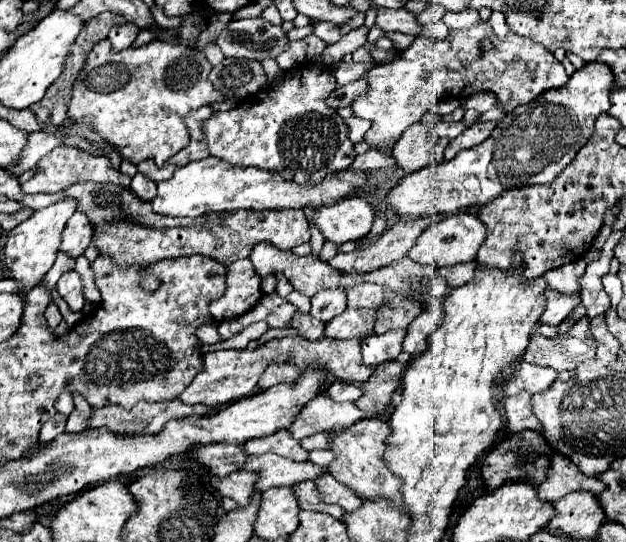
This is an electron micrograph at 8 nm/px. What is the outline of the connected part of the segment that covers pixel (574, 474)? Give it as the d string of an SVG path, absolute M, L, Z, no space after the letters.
M556 453L550 461L550 469L546 473L544 483L538 487L538 499L542 503L556 503L566 493L572 491L590 491L594 495L602 493L604 483L598 477L586 477L566 459L566 455Z

